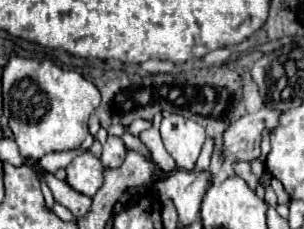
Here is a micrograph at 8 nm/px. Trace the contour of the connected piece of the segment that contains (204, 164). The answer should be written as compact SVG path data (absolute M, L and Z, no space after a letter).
M208 139L208 141L204 143L204 147L202 147L202 151L200 151L200 157L198 157L198 161L196 161L196 167L194 167L192 171L204 171L204 169L208 169L212 147L214 147L214 141Z

